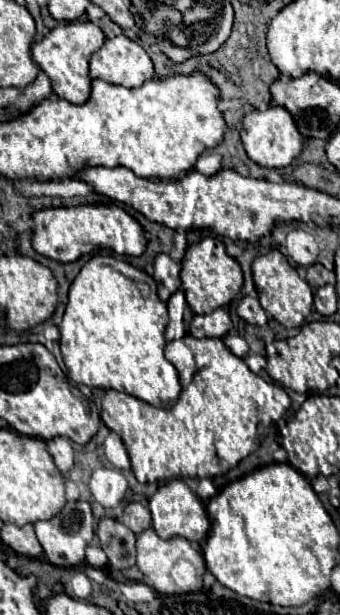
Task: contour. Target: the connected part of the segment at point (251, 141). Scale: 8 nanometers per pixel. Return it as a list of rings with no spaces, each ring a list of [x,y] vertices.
[[[269,106],[267,110],[253,110],[243,118],[241,140],[247,150],[247,156],[257,162],[259,166],[267,168],[283,168],[289,166],[303,148],[303,136],[297,130],[291,114],[283,106]]]

